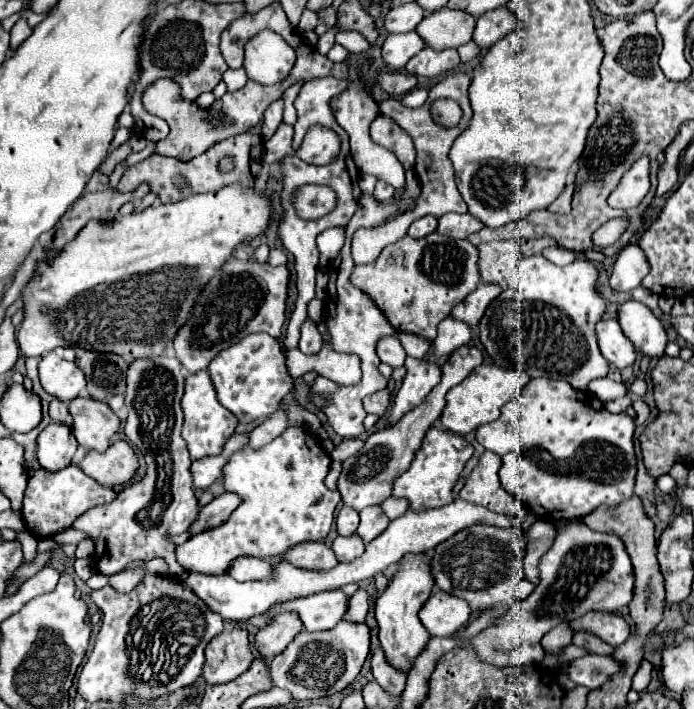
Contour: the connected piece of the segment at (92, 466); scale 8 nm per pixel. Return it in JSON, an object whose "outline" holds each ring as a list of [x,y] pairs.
{"outline":[[[118,440],[106,452],[88,452],[80,468],[98,480],[98,484],[114,488],[128,484],[134,478],[138,470],[138,458],[128,442]]]}

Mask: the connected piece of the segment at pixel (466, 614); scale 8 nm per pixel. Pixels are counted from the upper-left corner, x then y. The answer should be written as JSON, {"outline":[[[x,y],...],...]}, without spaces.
{"outline":[[[438,590],[422,606],[420,620],[430,636],[452,638],[470,622],[470,608],[466,600]]]}

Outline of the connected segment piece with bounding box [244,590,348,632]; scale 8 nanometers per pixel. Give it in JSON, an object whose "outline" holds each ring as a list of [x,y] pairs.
{"outline":[[[332,590],[332,592],[320,592],[314,596],[294,598],[282,604],[274,604],[270,612],[264,612],[262,616],[254,616],[246,620],[244,624],[260,630],[266,624],[270,624],[274,616],[284,614],[284,612],[294,612],[300,616],[306,630],[318,632],[318,630],[334,628],[342,620],[346,610],[348,610],[348,596],[340,590]]]}

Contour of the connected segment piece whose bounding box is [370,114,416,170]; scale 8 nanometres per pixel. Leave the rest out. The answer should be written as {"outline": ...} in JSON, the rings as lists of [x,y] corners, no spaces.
{"outline":[[[380,114],[370,126],[370,136],[376,144],[394,152],[406,170],[410,170],[414,166],[414,158],[416,158],[414,144],[410,140],[410,136],[406,132],[402,132],[402,128],[398,128],[398,124],[394,120]]]}

